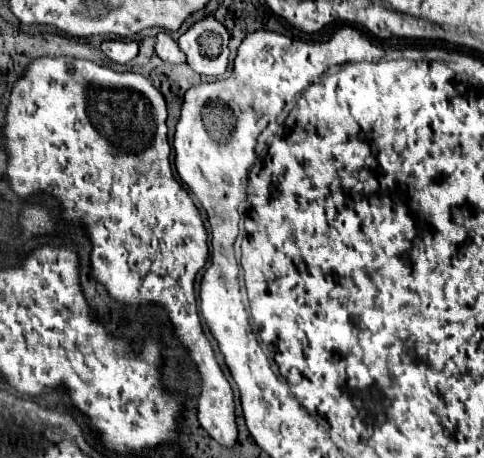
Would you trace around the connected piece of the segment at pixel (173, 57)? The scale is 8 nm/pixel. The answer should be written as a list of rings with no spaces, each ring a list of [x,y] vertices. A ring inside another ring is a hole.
[[[161,31],[161,33],[157,35],[155,51],[157,51],[157,55],[159,55],[163,61],[169,61],[169,63],[185,63],[185,55],[183,55],[183,51],[179,49],[177,41],[173,41],[165,31]]]

